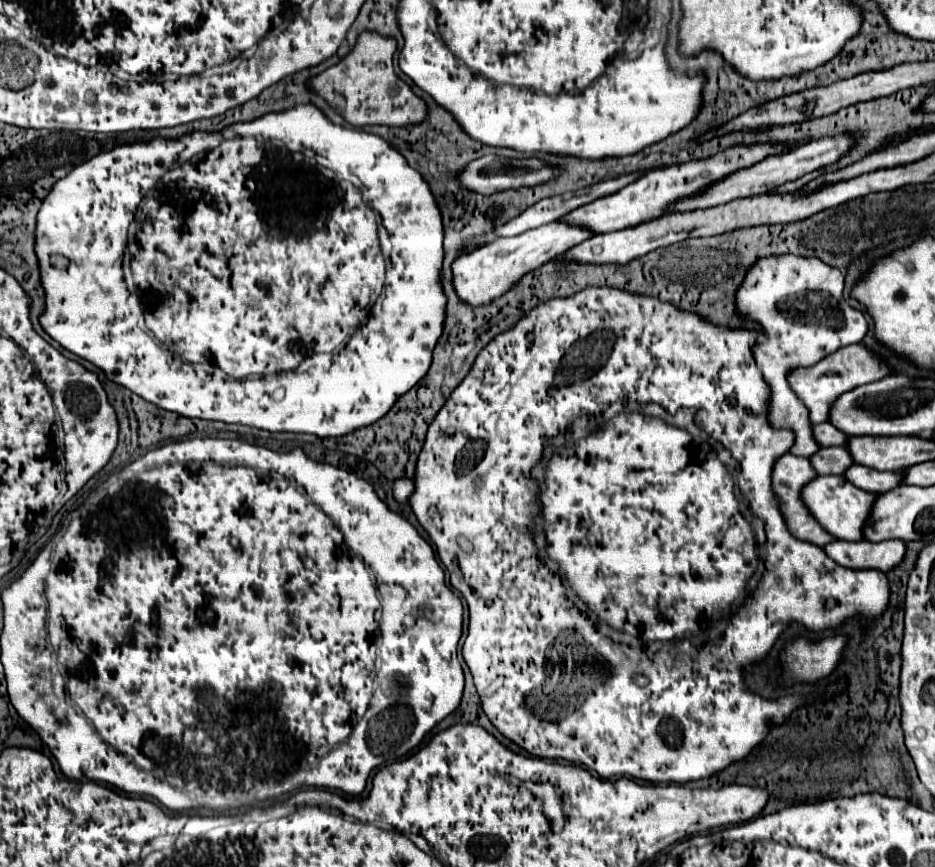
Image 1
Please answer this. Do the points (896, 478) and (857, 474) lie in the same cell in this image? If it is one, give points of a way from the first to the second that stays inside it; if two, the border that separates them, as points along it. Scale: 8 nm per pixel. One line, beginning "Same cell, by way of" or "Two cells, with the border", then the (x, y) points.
Same cell, by way of (873, 480)

